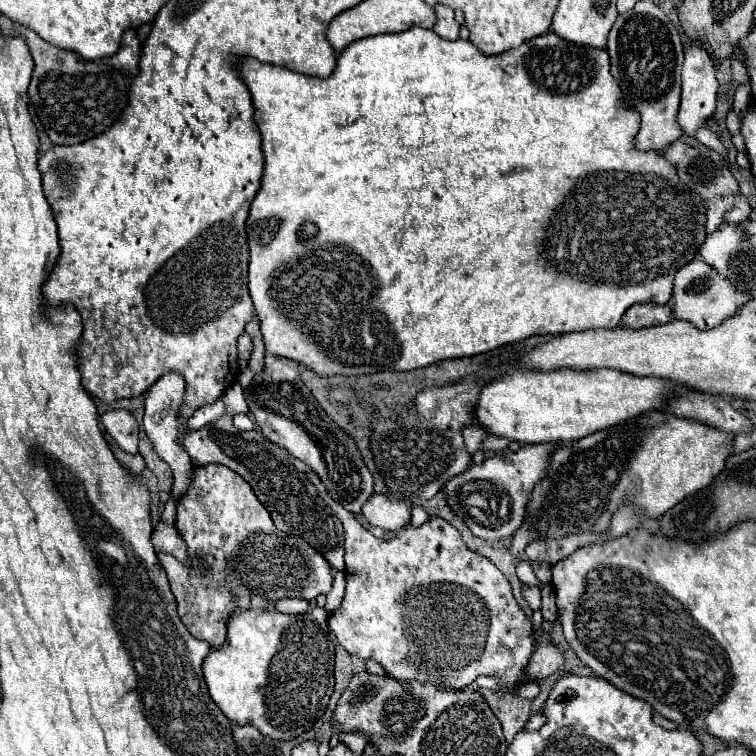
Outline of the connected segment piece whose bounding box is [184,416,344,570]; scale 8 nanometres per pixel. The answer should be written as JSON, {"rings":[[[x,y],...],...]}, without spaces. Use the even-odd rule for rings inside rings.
{"rings":[[[224,416],[200,430],[188,432],[184,438],[184,450],[190,454],[196,466],[222,464],[240,474],[252,486],[264,508],[270,512],[278,530],[304,538],[314,550],[318,550],[326,558],[332,568],[344,570],[342,524],[318,496],[314,484],[308,482],[308,476],[292,464],[290,454],[284,448],[272,444],[257,431],[238,432],[232,426],[232,418]]]}

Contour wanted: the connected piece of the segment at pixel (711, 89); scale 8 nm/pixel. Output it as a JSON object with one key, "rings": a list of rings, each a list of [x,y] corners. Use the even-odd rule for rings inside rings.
{"rings":[[[690,44],[686,48],[686,60],[682,68],[682,102],[680,102],[680,112],[678,112],[678,124],[684,136],[694,138],[702,122],[706,122],[714,114],[716,92],[718,92],[718,80],[714,72],[714,62],[710,60],[704,48],[700,48],[698,44]]]}

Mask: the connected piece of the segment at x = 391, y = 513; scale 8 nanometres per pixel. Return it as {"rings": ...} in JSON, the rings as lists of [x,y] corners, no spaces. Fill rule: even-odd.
{"rings":[[[374,494],[368,498],[368,504],[364,504],[362,514],[372,526],[378,526],[386,532],[398,532],[410,520],[410,504],[402,504],[398,500]]]}

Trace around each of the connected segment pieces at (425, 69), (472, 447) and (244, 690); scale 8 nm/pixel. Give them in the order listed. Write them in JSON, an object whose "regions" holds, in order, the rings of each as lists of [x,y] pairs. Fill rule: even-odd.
{"regions":[[[[414,26],[414,28],[398,32],[398,34],[378,34],[378,36],[362,38],[362,40],[350,44],[340,54],[338,66],[336,66],[334,74],[328,78],[298,74],[292,70],[284,70],[282,66],[262,64],[254,58],[240,58],[236,64],[236,70],[240,72],[240,78],[244,80],[244,84],[248,86],[248,90],[252,94],[254,122],[258,124],[258,130],[262,136],[262,154],[264,154],[262,186],[250,206],[250,216],[246,220],[246,234],[248,234],[248,248],[250,248],[248,288],[250,288],[250,298],[254,302],[256,316],[260,318],[262,342],[266,346],[266,354],[296,360],[320,376],[336,376],[336,374],[362,376],[362,374],[374,374],[374,372],[382,372],[382,370],[408,372],[408,370],[416,370],[416,368],[426,368],[430,364],[436,364],[436,362],[442,362],[448,358],[466,358],[466,356],[490,352],[504,344],[514,344],[514,342],[526,340],[530,336],[616,328],[620,324],[622,314],[634,304],[648,304],[648,302],[666,304],[672,296],[674,274],[696,256],[696,252],[700,250],[700,246],[706,240],[706,234],[704,234],[706,208],[700,204],[700,198],[694,192],[688,192],[682,188],[682,184],[676,180],[676,170],[672,170],[672,166],[664,158],[660,158],[658,152],[634,152],[632,140],[636,136],[636,130],[640,128],[640,114],[636,110],[622,106],[620,88],[616,88],[616,80],[612,80],[606,50],[574,46],[574,64],[572,64],[572,44],[568,44],[568,42],[556,38],[556,34],[548,32],[544,36],[526,40],[520,48],[512,48],[498,56],[484,56],[472,42],[464,42],[464,40],[450,42],[450,40],[436,36],[432,30]]],[[[472,426],[472,428],[464,428],[464,444],[468,448],[468,452],[476,454],[478,450],[482,450],[482,442],[488,436],[488,432],[482,426]]],[[[318,606],[304,616],[290,616],[278,610],[240,610],[228,622],[228,638],[222,648],[208,654],[204,678],[212,700],[238,726],[250,724],[264,736],[284,742],[302,736],[324,716],[334,690],[334,642],[328,628],[328,612]]]]}

